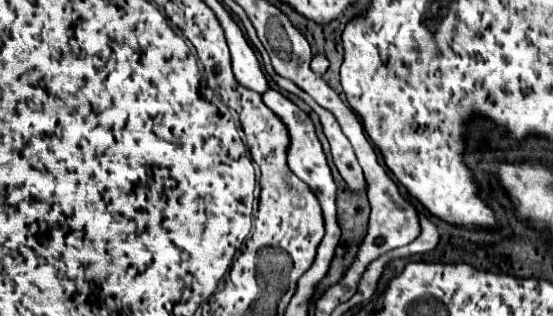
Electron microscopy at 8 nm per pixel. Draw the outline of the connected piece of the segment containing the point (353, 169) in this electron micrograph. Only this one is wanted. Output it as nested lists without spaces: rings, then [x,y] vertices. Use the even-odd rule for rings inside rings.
[[[277,79],[275,85],[299,99],[303,99],[321,119],[321,125],[323,125],[323,131],[325,131],[325,137],[331,145],[331,157],[333,157],[333,163],[337,167],[337,171],[341,173],[343,181],[347,183],[347,189],[353,193],[353,195],[359,195],[365,191],[365,179],[363,179],[363,171],[357,163],[357,157],[353,153],[353,147],[351,143],[347,141],[347,137],[343,135],[339,123],[335,117],[331,117],[331,113],[323,107],[319,107],[305,91],[301,91],[297,85],[293,85],[291,81],[285,81],[285,79]]]

